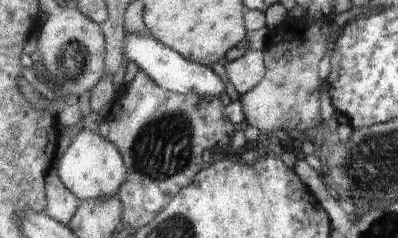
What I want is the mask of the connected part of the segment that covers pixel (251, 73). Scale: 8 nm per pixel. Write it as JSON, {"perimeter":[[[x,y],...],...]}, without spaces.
{"perimeter":[[[244,46],[245,54],[225,66],[227,76],[240,95],[257,87],[266,76],[265,53],[261,48]]]}

